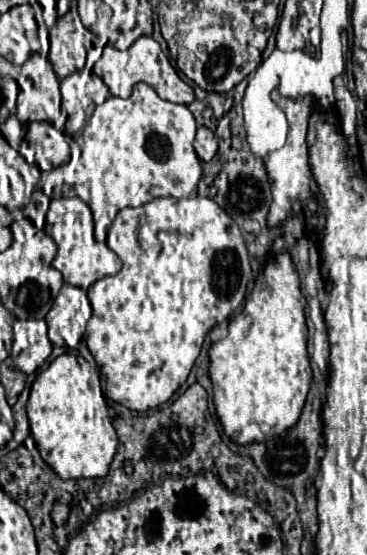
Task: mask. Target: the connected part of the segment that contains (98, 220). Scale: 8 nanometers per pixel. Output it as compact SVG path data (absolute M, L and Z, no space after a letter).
M135 84L129 98L109 98L99 104L89 118L85 130L71 143L68 163L43 173L38 188L50 199L77 196L91 208L95 220L95 239L106 240L109 226L119 210L129 206L143 206L161 196L183 198L195 192L201 178L201 162L193 150L195 140L195 118L183 104L161 100L149 84Z

